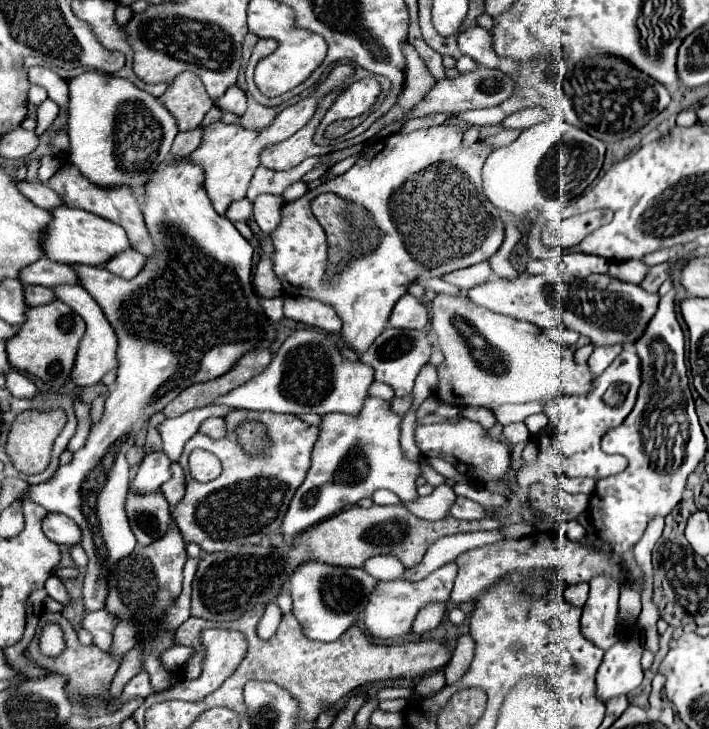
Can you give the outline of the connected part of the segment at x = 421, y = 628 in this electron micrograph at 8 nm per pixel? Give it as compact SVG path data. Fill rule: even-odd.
M428 604L426 608L422 608L422 612L418 612L413 622L413 633L422 634L426 630L436 628L444 616L444 610L446 610L446 604Z

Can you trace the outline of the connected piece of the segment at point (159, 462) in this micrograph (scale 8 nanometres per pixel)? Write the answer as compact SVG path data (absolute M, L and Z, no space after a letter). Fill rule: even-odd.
M160 450L144 456L140 470L132 482L132 488L140 492L154 492L170 478L170 464L172 460Z

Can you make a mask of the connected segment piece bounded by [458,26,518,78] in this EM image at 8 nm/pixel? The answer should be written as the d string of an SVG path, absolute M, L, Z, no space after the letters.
M474 26L474 28L466 28L458 34L458 48L462 54L470 56L472 60L476 60L480 66L486 66L486 68L494 68L494 70L500 70L504 74L510 74L512 78L516 76L516 68L518 64L512 62L512 60L504 60L504 58L498 58L492 50L492 38L490 38L490 32L486 28L480 28L480 26Z

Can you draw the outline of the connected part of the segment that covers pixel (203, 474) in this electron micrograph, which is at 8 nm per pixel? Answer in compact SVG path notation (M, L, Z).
M204 454L202 456L202 464L192 464L192 476L194 480L200 482L208 482L214 480L220 474L220 460L218 458L210 458L212 454Z

